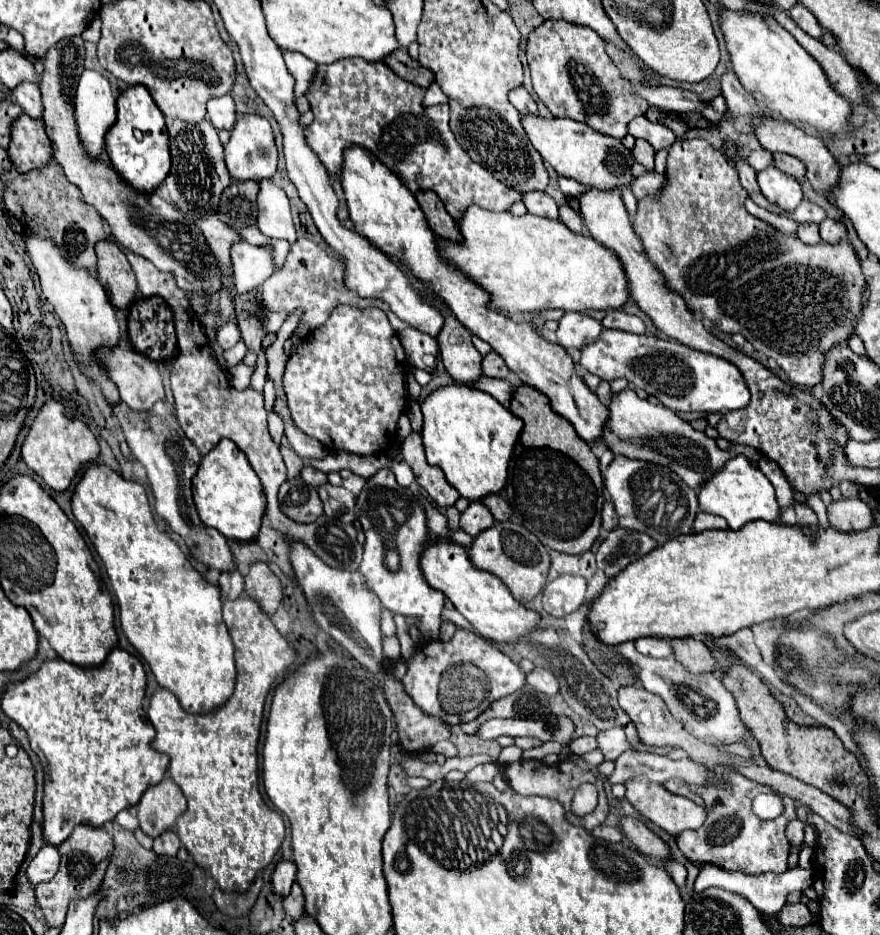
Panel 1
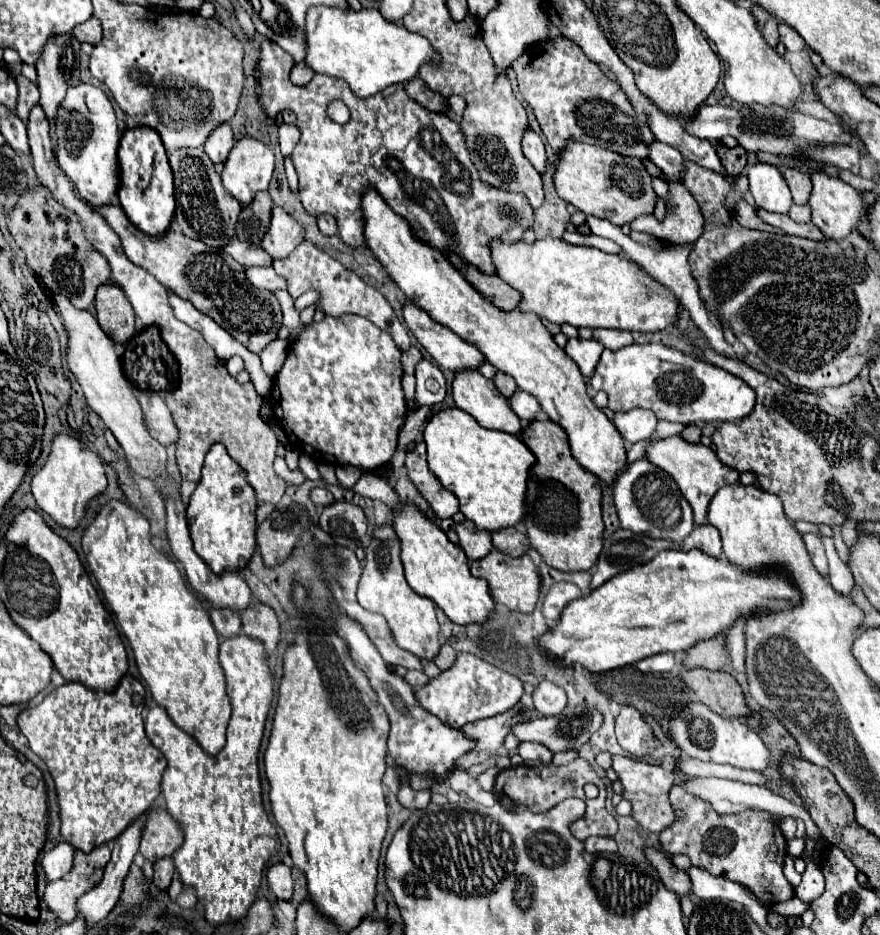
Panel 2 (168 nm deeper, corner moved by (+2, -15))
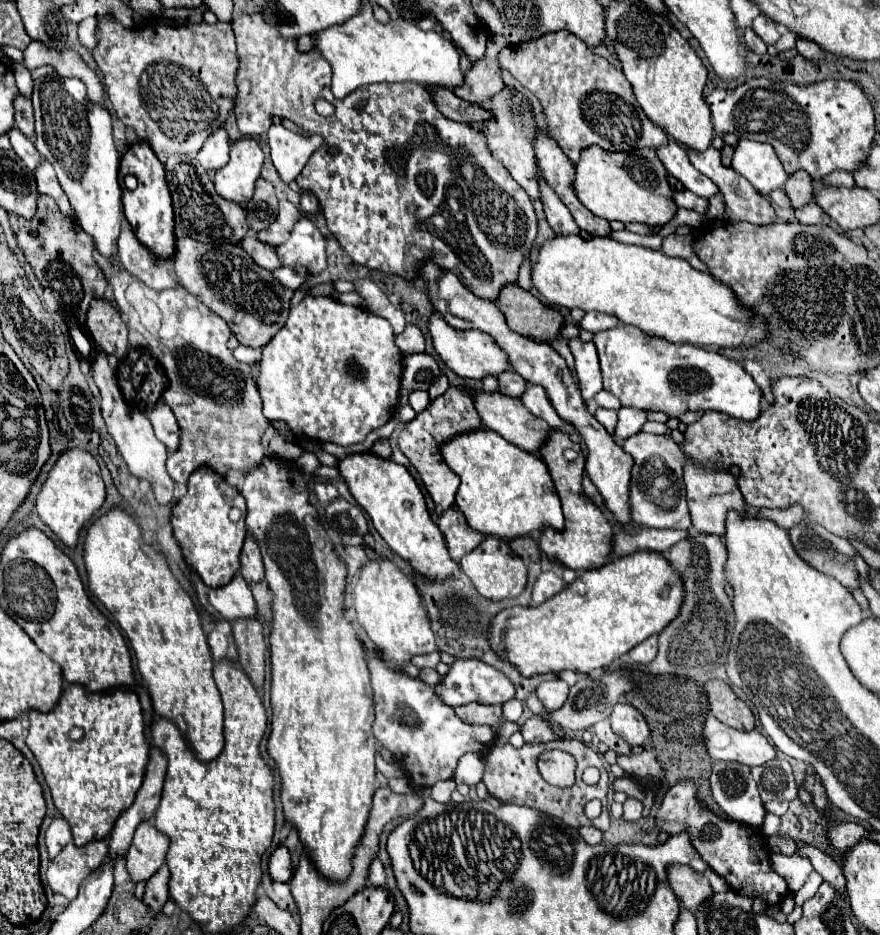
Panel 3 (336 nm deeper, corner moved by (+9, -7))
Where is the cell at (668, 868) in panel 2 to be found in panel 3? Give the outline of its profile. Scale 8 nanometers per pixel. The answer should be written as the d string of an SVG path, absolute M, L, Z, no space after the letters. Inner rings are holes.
M676 864L674 868L670 866L668 876L670 876L670 884L672 884L676 896L682 900L682 904L690 912L696 912L696 908L708 896L712 896L712 888L710 888L708 878L688 866L680 866L680 864Z

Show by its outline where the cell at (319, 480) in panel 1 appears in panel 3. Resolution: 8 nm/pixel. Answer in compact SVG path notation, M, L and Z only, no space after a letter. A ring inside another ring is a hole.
M318 482L318 484L314 486L314 492L316 492L318 500L324 502L324 504L330 504L332 500L338 498L338 490L336 490L336 486L332 486L330 482Z

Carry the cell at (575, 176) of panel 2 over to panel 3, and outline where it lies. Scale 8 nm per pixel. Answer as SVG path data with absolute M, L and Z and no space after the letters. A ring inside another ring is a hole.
M598 146L582 150L576 166L574 190L580 202L596 216L604 220L618 220L622 224L640 222L646 226L666 226L678 206L668 182L668 170L652 148L640 148L634 152L604 152Z

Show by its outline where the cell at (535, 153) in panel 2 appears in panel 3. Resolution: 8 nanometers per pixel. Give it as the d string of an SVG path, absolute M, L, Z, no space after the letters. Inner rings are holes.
M540 180L540 192L542 192L542 204L548 218L548 224L556 234L580 234L580 228L572 220L572 214L568 208L560 202L556 192L546 184L546 180Z

